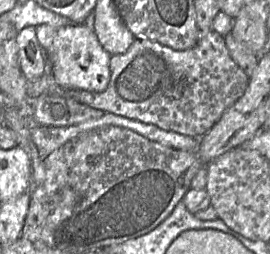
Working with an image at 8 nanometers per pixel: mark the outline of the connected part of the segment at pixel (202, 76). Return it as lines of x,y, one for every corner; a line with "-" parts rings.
213,29
207,33
200,33
197,44
183,51
174,50
145,36
135,36
133,43
125,53
111,55
110,71
109,84
102,92
64,88
55,81
51,72
46,72
36,80
27,81
27,95
34,99
44,93
60,94
104,112
153,124
163,130
201,138
217,123
223,113
245,93
250,81
250,78
230,56
224,36

